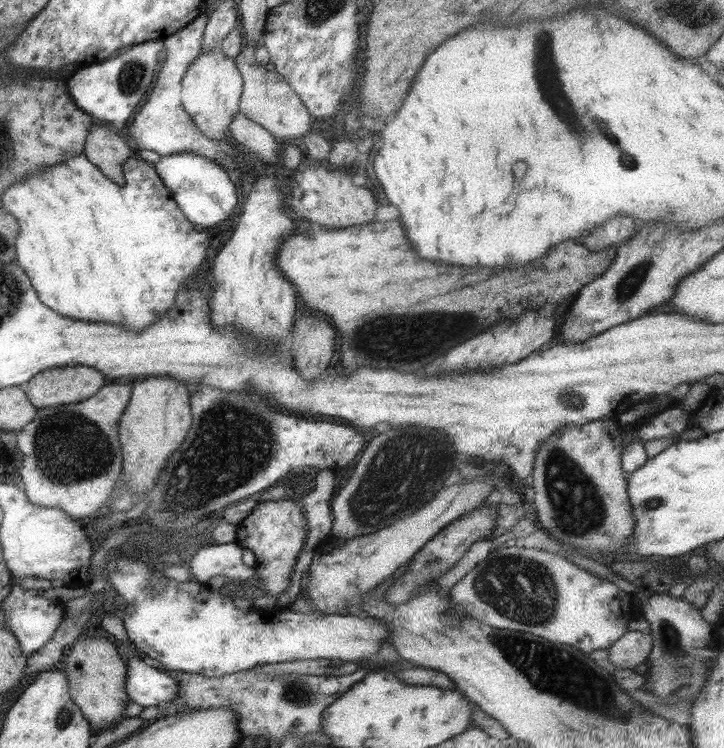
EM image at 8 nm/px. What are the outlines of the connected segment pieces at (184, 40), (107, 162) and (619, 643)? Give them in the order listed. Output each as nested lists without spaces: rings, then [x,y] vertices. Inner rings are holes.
[[[202,13],[194,18],[187,26],[174,32],[171,36],[162,39],[166,52],[165,61],[161,66],[155,86],[150,95],[141,106],[140,112],[134,116],[133,121],[127,126],[127,135],[135,143],[137,150],[148,150],[155,152],[159,157],[178,152],[190,152],[211,160],[215,166],[223,170],[232,171],[238,164],[237,153],[231,146],[231,139],[225,136],[221,141],[211,141],[207,136],[201,134],[189,115],[182,109],[180,103],[181,79],[189,65],[196,59],[201,50],[202,34],[206,25],[207,15]]]
[[[93,122],[82,154],[105,178],[119,186],[124,183],[121,167],[131,157],[131,150],[121,134],[108,124]]]
[[[627,632],[609,646],[607,666],[633,670],[646,660],[652,647],[650,634],[643,632]]]

